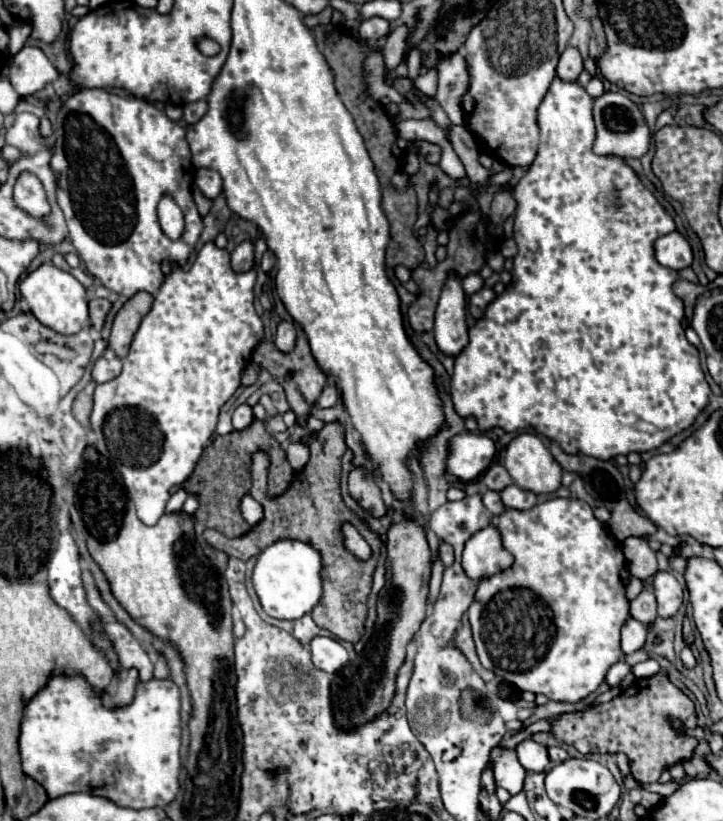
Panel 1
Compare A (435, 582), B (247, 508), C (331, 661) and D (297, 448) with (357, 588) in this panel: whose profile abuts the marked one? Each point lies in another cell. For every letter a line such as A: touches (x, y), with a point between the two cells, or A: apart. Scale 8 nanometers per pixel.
A: apart
B: touches (262, 508)
C: touches (338, 639)
D: touches (308, 456)

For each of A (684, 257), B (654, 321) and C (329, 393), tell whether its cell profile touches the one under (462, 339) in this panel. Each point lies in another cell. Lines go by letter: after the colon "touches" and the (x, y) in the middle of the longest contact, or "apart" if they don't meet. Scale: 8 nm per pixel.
A: apart
B: touches (466, 345)
C: apart

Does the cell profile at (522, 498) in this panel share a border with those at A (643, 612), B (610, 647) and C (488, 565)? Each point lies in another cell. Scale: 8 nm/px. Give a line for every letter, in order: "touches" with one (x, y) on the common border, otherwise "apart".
A: apart
B: touches (521, 509)
C: apart

